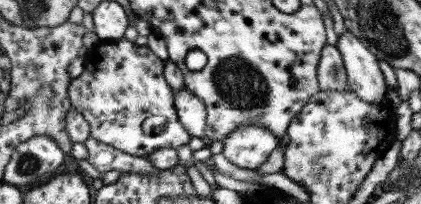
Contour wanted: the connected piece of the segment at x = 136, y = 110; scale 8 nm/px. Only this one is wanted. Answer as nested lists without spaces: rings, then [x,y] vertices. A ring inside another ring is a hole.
[[[126,38],[101,41],[87,52],[85,63],[83,74],[73,81],[71,96],[74,108],[82,112],[91,123],[93,138],[133,154],[133,156],[145,158],[157,152],[159,148],[181,148],[181,146],[191,144],[193,136],[187,127],[183,126],[177,106],[175,106],[177,90],[169,84],[168,77],[165,76],[166,61],[159,58],[148,45],[139,46],[135,41],[131,42]],[[159,115],[166,119],[166,124],[162,126],[163,132],[147,134],[145,128],[142,128],[145,120]]]

